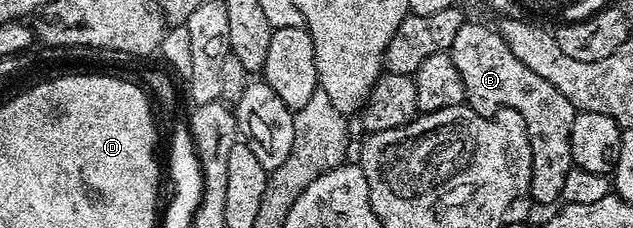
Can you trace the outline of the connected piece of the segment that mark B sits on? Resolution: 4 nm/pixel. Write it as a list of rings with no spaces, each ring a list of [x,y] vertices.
[[[466,21],[454,37],[450,54],[462,77],[467,106],[480,116],[491,116],[502,108],[512,108],[522,113],[532,150],[532,202],[536,205],[557,202],[566,173],[570,173],[574,166],[570,149],[570,133],[578,114],[574,104],[566,101],[566,97],[562,97],[562,93],[558,93],[550,81],[526,69],[495,26]]]

